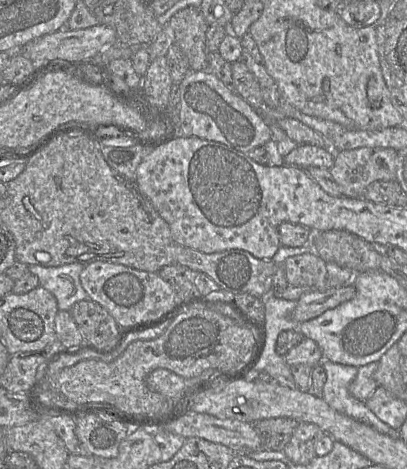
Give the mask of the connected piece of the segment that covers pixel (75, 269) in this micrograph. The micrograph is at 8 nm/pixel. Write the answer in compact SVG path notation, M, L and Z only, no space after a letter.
M81 263L57 267L28 265L28 271L38 278L41 287L53 294L58 309L69 312L75 303L88 299L80 283L80 273L85 266Z

